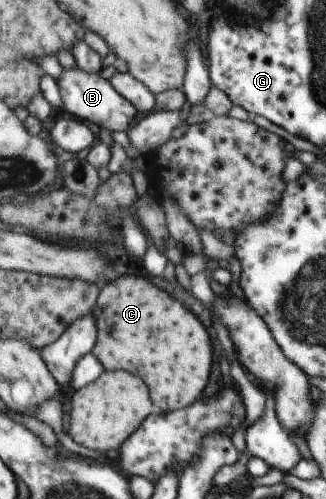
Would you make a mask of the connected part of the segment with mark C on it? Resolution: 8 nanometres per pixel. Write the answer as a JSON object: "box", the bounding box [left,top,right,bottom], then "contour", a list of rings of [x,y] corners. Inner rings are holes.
{"box":[92,274,213,413],"contour":[[[127,274],[121,275],[101,288],[97,305],[92,313],[95,315],[99,329],[93,353],[99,357],[106,371],[125,369],[129,373],[137,373],[143,381],[149,383],[149,389],[153,393],[153,403],[161,407],[156,410],[169,413],[169,411],[185,409],[201,397],[213,369],[213,345],[205,325],[183,303],[173,299],[167,291],[159,289],[151,279],[149,281],[135,274]]]}

